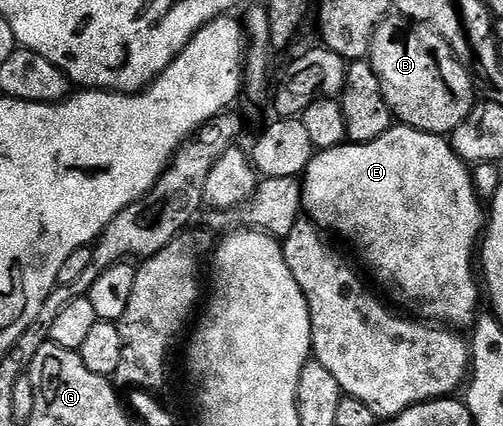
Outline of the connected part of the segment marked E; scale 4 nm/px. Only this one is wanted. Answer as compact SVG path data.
M394 125L382 137L378 137L369 143L343 142L339 147L317 151L312 156L310 165L304 170L302 176L303 184L303 214L311 222L320 228L321 232L333 231L340 239L345 239L354 250L360 254L362 262L368 266L368 271L397 299L408 307L413 307L415 314L425 321L435 321L441 325L451 325L456 329L464 329L473 322L477 314L476 302L482 299L482 287L478 282L478 275L472 272L472 254L477 254L478 244L482 239L482 232L486 227L486 207L482 202L482 196L476 190L473 172L469 164L458 158L454 153L451 142L445 136L431 135L425 131L419 131L413 127Z

